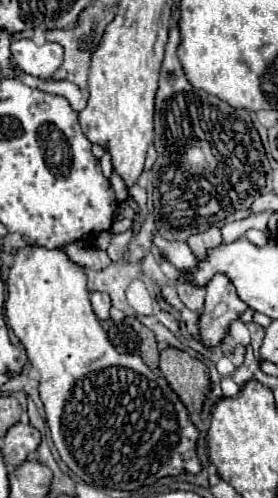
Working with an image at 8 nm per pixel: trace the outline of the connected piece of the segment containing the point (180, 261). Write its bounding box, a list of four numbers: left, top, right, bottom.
[153,230,195,270]

